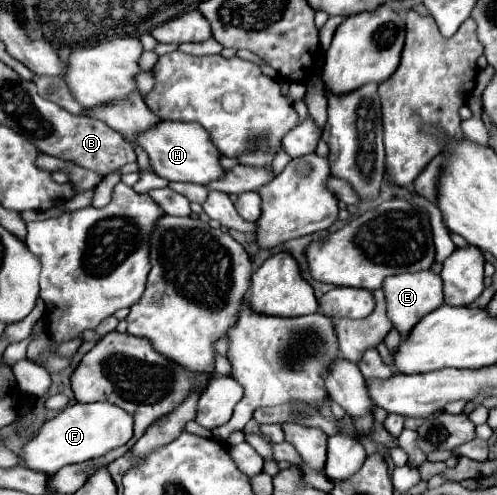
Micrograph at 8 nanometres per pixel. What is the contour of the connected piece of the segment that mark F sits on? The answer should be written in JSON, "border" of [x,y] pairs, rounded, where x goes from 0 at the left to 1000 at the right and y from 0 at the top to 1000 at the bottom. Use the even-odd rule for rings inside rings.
{"border":[[[151,814],[131,822],[115,842],[91,851],[78,871],[42,903],[42,939],[66,952],[82,952],[95,960],[115,956],[123,943],[143,935],[167,935],[175,927],[191,927],[211,919],[215,911],[252,899],[268,879],[268,842],[247,826],[223,814]],[[78,943],[111,943],[111,947],[78,947]]]}

